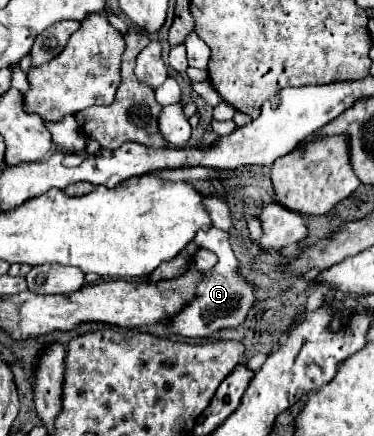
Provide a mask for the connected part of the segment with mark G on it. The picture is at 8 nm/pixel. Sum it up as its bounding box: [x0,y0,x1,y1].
[169,228,255,338]

